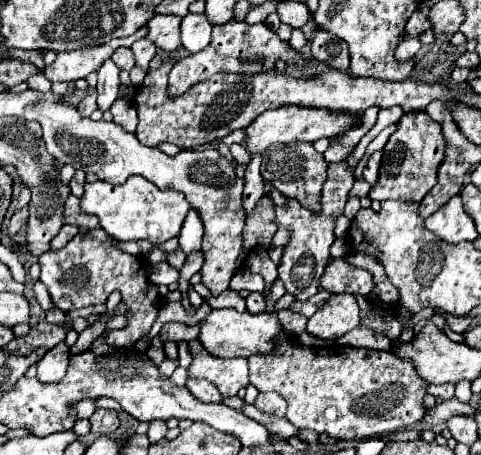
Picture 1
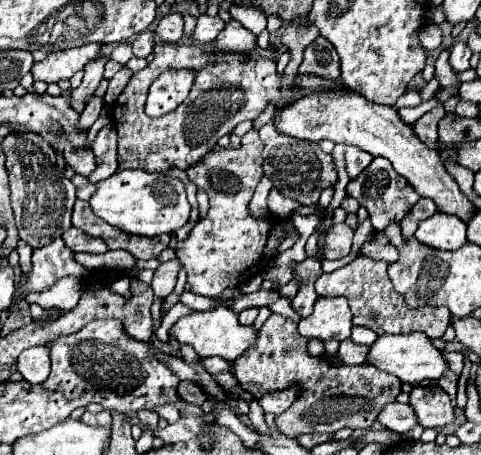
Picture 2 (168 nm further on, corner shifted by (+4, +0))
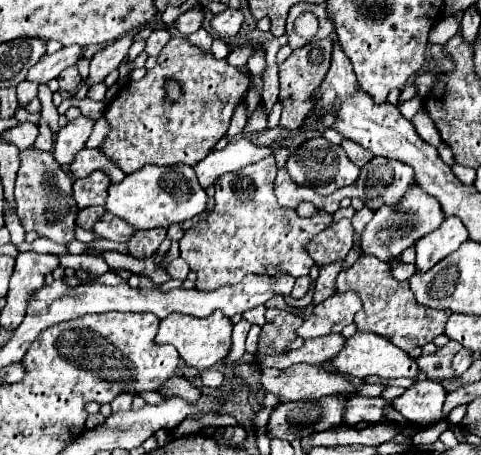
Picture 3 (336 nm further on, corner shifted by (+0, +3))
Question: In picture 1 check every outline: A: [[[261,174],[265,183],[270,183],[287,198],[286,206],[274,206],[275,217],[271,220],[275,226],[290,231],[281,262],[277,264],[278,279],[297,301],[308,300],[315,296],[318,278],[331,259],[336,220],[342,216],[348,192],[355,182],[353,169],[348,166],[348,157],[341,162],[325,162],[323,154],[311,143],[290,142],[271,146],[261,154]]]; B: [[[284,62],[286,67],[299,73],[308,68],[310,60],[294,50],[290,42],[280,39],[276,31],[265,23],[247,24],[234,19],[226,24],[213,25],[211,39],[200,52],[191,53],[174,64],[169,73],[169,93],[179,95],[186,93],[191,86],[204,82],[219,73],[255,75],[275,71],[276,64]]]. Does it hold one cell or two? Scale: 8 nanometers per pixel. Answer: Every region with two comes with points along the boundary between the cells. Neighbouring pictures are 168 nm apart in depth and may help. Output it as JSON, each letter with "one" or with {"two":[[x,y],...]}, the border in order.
{"A":{"two":[[329,162],[321,185],[317,210],[304,206],[294,197],[287,198]]},"B":"one"}

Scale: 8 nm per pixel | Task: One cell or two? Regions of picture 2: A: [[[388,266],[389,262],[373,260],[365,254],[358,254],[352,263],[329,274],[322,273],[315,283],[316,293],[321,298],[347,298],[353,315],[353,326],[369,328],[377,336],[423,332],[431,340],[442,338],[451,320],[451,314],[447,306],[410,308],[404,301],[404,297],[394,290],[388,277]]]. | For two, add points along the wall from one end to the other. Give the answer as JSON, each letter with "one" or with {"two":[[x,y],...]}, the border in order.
{"A":"one"}

